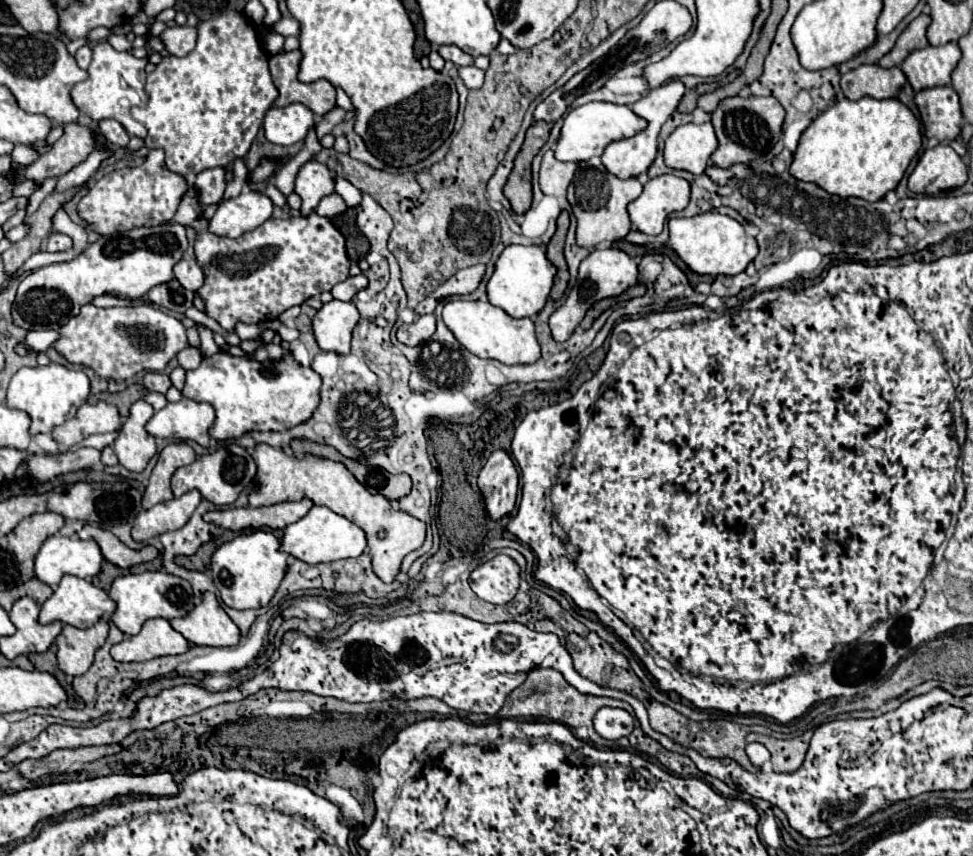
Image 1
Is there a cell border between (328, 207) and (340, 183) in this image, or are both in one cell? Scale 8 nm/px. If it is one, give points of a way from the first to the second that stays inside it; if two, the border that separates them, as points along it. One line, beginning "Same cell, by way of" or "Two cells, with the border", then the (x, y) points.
Two cells, with the border (334, 191), (337, 192), (337, 194), (339, 194), (339, 196), (341, 196), (343, 200), (345, 200), (345, 204), (348, 207)

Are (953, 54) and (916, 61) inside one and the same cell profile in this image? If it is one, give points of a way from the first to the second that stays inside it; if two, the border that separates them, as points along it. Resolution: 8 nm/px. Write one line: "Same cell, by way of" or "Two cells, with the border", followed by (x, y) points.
Same cell, by way of (918, 57)

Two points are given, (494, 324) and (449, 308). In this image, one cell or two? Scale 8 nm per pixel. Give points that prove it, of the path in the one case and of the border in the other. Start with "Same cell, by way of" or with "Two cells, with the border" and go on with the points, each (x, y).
Same cell, by way of (472, 317)

